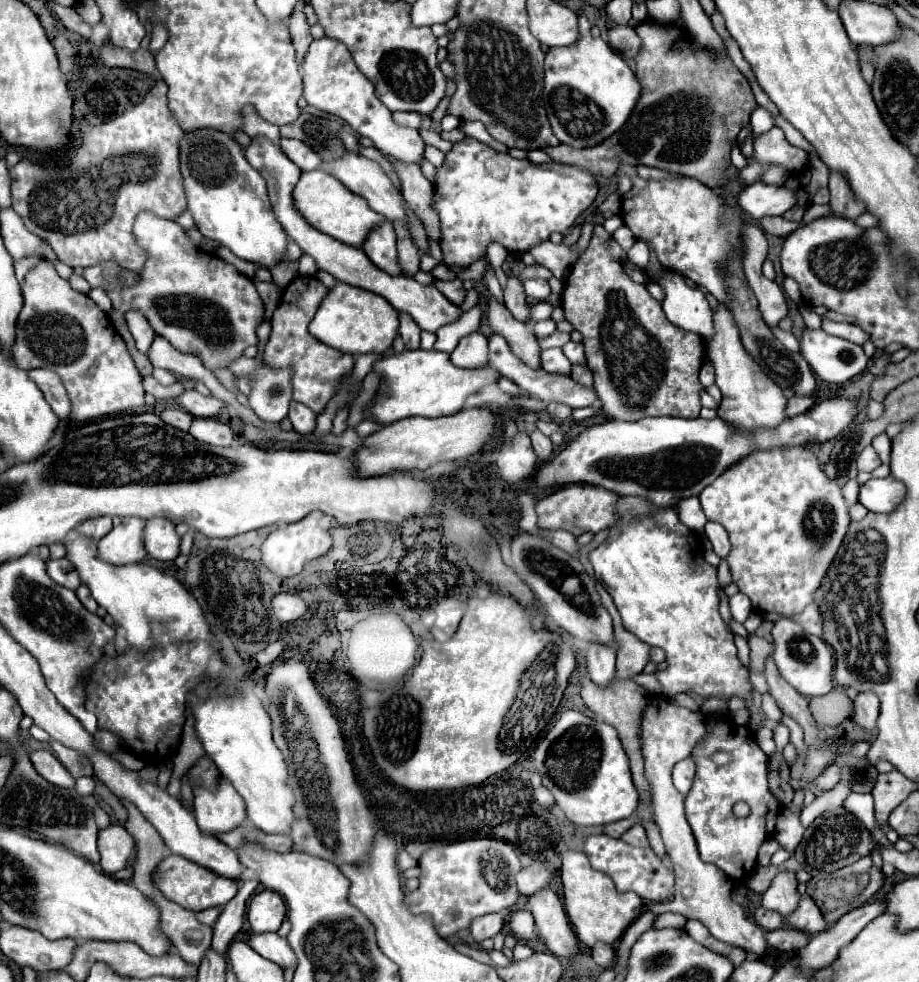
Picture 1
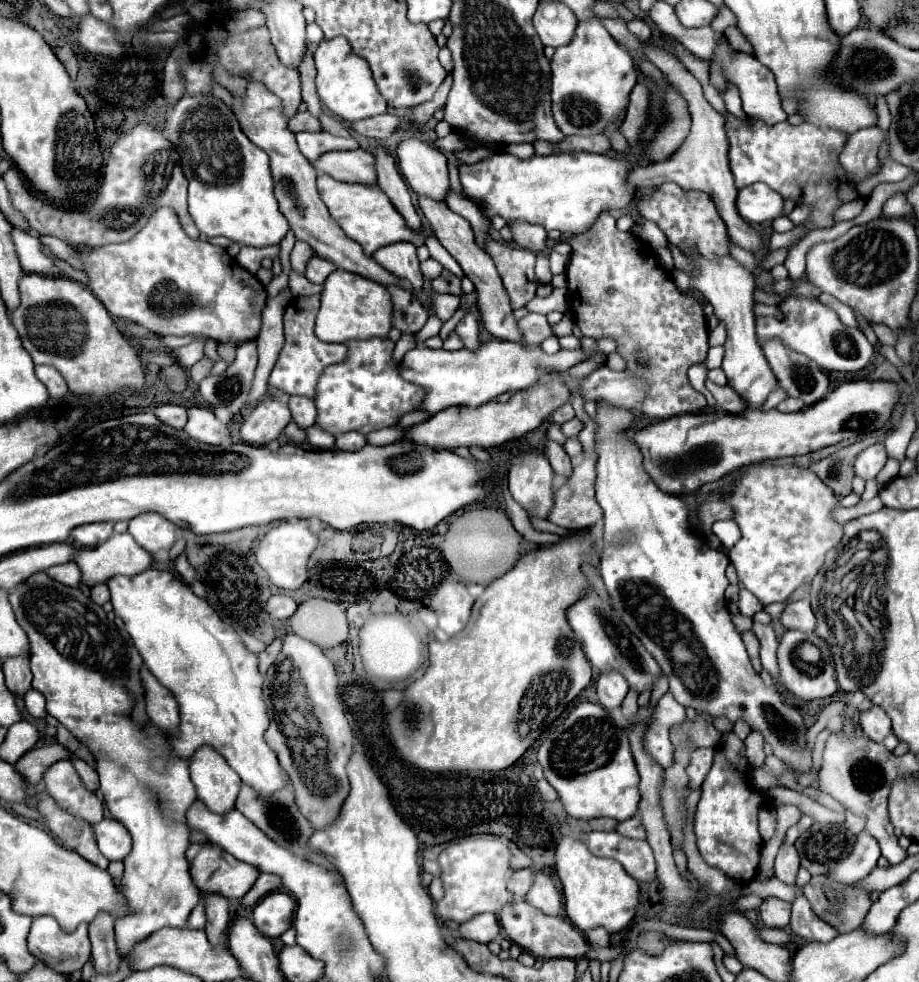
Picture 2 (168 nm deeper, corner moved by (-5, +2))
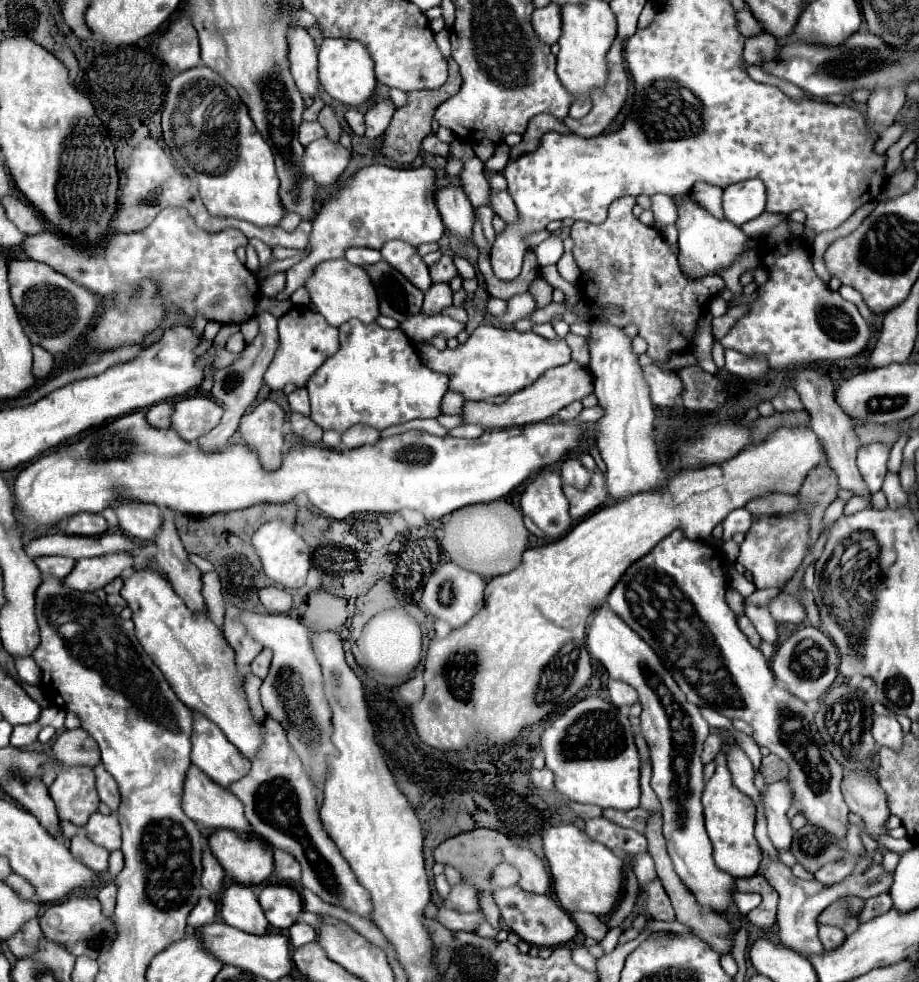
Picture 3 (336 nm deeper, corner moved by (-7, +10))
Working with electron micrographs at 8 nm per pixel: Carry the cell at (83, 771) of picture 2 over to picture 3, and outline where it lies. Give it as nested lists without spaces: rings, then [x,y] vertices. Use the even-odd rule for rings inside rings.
[[[98,764],[94,768],[94,774],[96,774],[96,788],[98,788],[98,794],[100,794],[100,800],[114,812],[120,804],[120,792],[118,792],[114,778],[104,770],[102,764]]]

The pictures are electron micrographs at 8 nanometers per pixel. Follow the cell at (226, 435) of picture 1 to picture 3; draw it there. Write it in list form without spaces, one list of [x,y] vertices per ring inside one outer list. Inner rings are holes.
[[[204,396],[182,398],[174,404],[174,412],[170,416],[170,428],[182,436],[186,442],[194,442],[200,436],[208,434],[212,428],[220,424],[224,410],[214,400]]]

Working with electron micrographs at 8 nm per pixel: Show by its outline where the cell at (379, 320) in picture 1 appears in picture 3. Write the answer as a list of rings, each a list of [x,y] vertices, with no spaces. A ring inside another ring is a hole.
[[[324,260],[314,268],[314,272],[306,278],[304,288],[308,290],[312,306],[326,318],[330,326],[342,326],[344,322],[356,318],[364,324],[370,324],[378,318],[378,298],[376,290],[368,278],[368,274],[360,268],[350,264],[348,260]]]

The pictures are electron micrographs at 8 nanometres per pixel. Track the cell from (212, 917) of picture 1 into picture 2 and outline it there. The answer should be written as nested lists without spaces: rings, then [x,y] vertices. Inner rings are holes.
[[[198,904],[198,906],[192,910],[190,918],[188,918],[188,928],[204,928],[204,926],[206,926],[204,906],[202,906],[202,904]]]

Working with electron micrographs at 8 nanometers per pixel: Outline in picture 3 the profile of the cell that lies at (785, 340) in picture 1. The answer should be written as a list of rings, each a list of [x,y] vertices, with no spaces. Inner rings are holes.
[[[698,182],[698,184],[692,188],[692,196],[694,196],[706,210],[710,210],[716,218],[724,218],[722,206],[720,206],[722,188],[710,186],[710,184],[706,184],[706,182]]]

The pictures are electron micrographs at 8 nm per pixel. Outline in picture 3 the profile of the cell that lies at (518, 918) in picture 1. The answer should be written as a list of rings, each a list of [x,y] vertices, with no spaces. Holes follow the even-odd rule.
[[[510,886],[510,888],[494,888],[492,892],[496,906],[500,908],[504,924],[518,934],[524,942],[532,946],[560,946],[568,940],[574,938],[576,934],[576,924],[572,922],[570,914],[564,912],[558,902],[554,902],[552,896],[548,894],[536,894],[536,892],[526,892],[520,886]]]

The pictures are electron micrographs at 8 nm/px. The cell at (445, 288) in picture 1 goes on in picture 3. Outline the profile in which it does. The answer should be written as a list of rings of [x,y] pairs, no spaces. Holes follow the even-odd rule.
[[[442,256],[434,266],[430,266],[432,282],[450,282],[458,274],[450,256]]]

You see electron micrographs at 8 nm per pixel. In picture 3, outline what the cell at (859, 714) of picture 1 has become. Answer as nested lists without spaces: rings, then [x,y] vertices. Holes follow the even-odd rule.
[[[894,714],[890,716],[874,716],[874,726],[872,726],[872,736],[878,746],[888,746],[892,750],[902,748],[902,728],[896,720]]]

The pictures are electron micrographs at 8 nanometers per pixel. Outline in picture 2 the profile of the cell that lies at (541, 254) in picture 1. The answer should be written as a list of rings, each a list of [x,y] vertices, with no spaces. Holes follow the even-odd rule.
[[[526,222],[510,224],[514,240],[520,248],[526,248],[534,254],[542,254],[546,250],[546,230],[542,226],[530,226]]]

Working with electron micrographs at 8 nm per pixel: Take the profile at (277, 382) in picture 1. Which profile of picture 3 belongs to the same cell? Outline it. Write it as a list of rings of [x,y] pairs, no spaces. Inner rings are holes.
[[[270,400],[258,404],[240,418],[242,440],[258,454],[266,470],[280,468],[284,454],[284,410]]]

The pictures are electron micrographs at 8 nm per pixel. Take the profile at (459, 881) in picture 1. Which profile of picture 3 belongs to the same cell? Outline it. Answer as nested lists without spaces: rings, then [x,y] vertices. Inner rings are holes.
[[[462,880],[462,884],[458,884],[450,890],[446,904],[448,904],[448,908],[452,908],[456,912],[476,912],[478,910],[476,888],[472,884],[468,884],[466,880]]]

